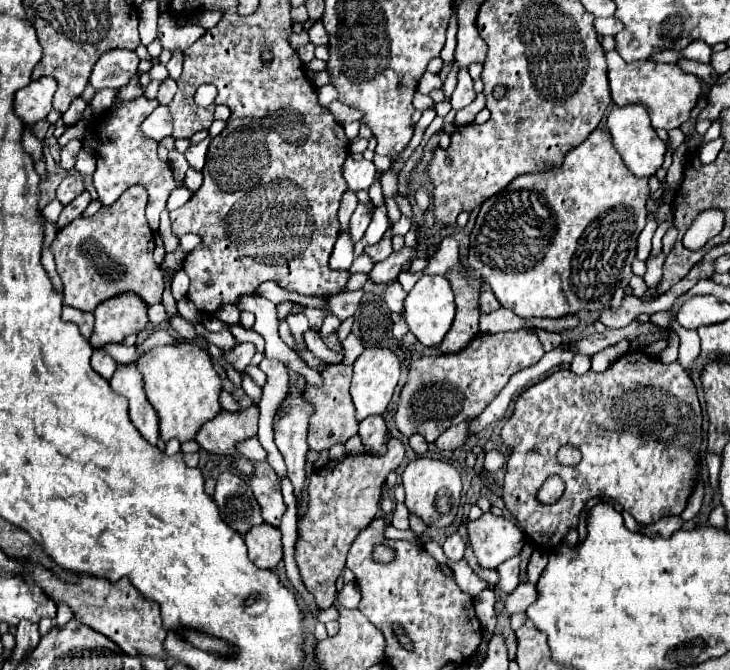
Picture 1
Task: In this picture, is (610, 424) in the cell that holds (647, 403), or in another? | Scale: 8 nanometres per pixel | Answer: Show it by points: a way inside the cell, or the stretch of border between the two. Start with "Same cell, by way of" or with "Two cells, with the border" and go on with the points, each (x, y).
Same cell, by way of (649, 421)

